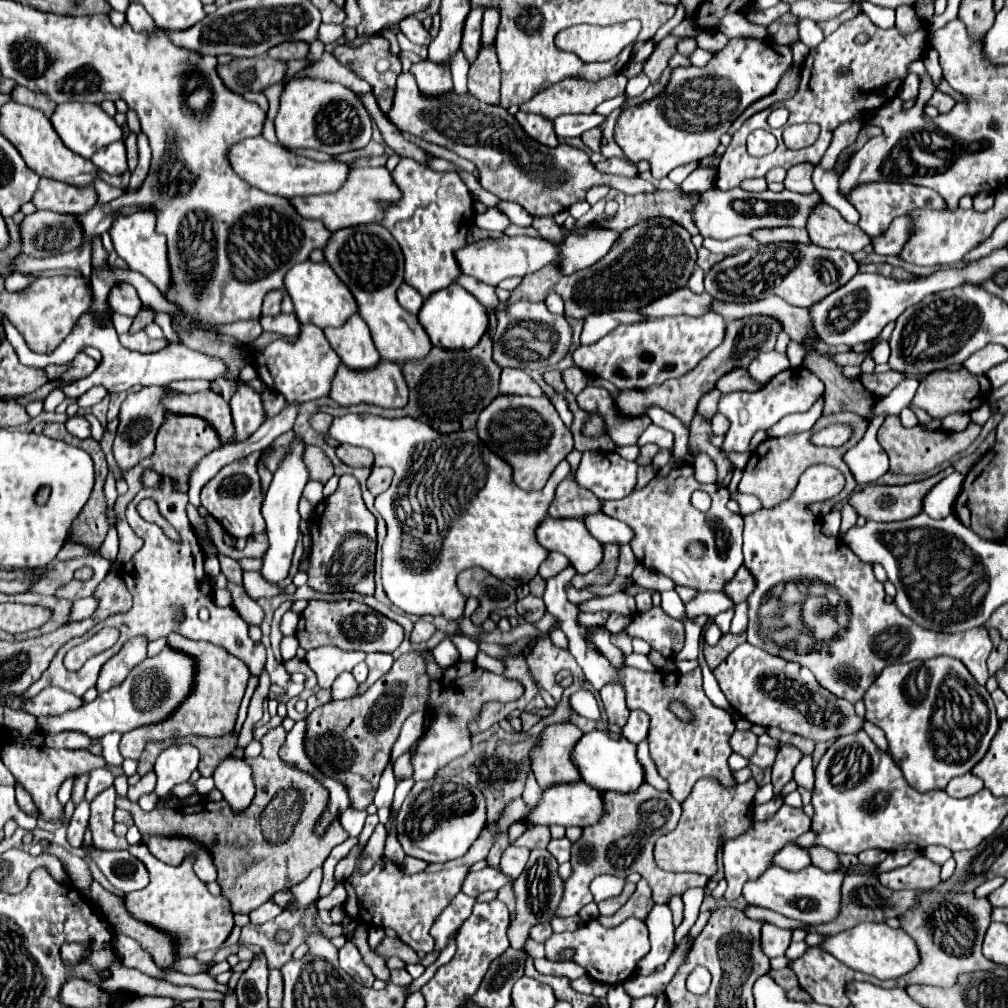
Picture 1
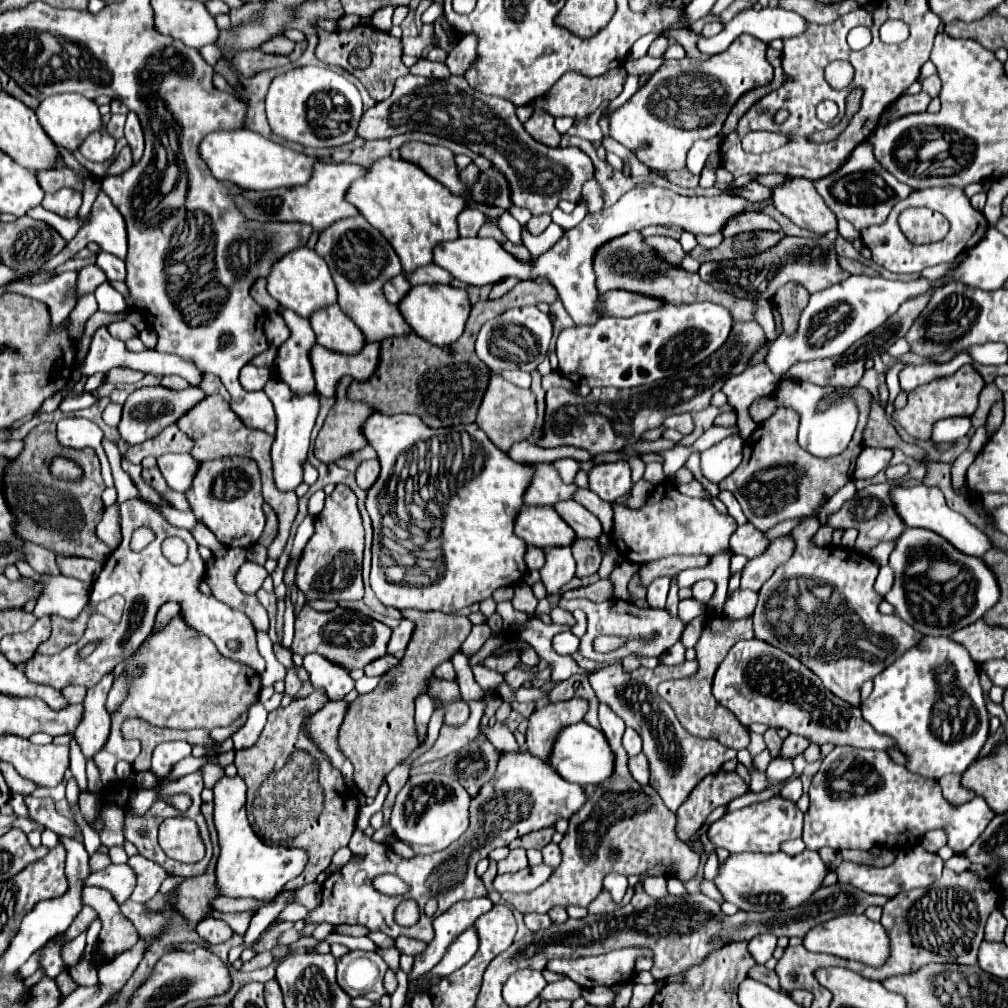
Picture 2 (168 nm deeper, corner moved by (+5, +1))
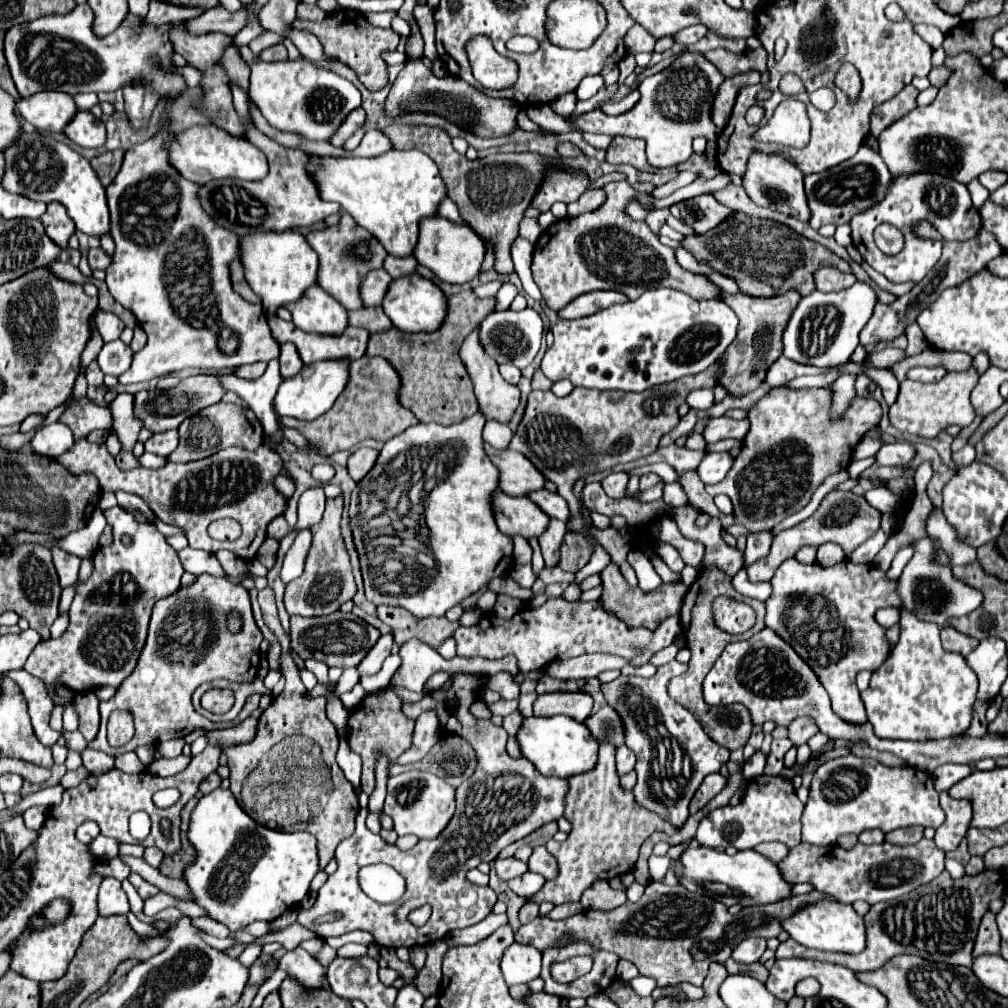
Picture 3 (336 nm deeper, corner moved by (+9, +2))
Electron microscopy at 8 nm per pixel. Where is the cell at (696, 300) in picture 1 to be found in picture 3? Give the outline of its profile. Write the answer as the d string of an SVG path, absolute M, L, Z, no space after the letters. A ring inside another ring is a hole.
M596 290L596 292L588 292L588 294L574 298L558 314L560 314L560 318L584 318L584 316L596 314L596 310L604 310L616 302L628 302L628 298L624 294L620 294L618 290Z

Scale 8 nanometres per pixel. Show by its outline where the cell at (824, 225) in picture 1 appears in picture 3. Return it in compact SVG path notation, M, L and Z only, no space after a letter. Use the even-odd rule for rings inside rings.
M754 152L748 160L748 170L744 174L744 190L758 206L788 214L792 218L798 218L800 222L810 222L812 212L804 194L802 180L804 180L804 174L782 156L776 156L776 154L768 156L762 152Z

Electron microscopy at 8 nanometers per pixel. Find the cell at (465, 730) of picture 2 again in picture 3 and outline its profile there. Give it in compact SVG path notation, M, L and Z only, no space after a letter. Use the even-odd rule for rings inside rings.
M498 700L498 702L494 702L494 704L486 704L486 706L488 706L488 710L490 710L492 714L498 714L498 716L508 716L510 712L514 712L514 710L516 710L518 702L516 702L516 700L512 700L512 702Z

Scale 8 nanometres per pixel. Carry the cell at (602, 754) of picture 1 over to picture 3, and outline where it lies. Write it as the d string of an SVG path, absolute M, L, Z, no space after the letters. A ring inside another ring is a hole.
M550 716L550 718L524 718L522 728L518 730L518 744L522 754L536 766L544 776L572 778L594 770L598 762L598 740L592 738L592 732L582 722L576 722L568 716Z

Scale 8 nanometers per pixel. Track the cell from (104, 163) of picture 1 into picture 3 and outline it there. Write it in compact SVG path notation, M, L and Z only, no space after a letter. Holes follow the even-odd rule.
M78 112L72 122L66 126L64 134L82 148L98 150L106 144L106 126L100 118L94 118L90 112Z

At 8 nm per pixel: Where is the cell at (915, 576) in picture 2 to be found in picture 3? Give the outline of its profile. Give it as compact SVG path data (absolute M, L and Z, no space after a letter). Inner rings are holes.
M930 538L914 540L912 546L916 546L916 554L896 582L896 594L900 594L904 610L912 610L920 620L934 622L944 628L952 618L966 616L982 604L982 594L976 588L954 578L950 566L940 566L940 562L936 562L936 546Z

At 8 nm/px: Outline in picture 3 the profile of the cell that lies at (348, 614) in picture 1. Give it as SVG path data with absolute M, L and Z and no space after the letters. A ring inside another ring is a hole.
M334 612L314 618L292 616L290 636L292 636L292 648L294 652L298 652L300 658L314 658L328 666L338 666L338 668L356 668L380 638L380 630L356 618L354 614Z

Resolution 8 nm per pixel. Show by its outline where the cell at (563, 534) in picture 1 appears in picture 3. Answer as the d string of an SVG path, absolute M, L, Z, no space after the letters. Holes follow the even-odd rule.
M498 492L494 494L492 506L498 528L506 536L524 536L526 540L532 540L548 528L548 514L544 514L528 496L514 498Z

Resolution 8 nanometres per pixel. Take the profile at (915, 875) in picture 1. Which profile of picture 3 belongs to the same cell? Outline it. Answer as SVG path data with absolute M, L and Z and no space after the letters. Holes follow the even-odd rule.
M924 838L914 846L892 846L882 842L878 846L856 844L852 850L842 850L840 846L820 848L802 842L780 862L780 870L788 882L810 882L816 890L832 894L844 904L852 904L856 900L876 904L932 882L944 870L944 852L938 850L932 840Z

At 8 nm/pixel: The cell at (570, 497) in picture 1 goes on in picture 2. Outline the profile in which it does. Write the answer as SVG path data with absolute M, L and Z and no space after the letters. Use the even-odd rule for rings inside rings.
M526 463L534 469L532 481L524 493L526 505L554 505L558 501L570 499L578 489L576 485L566 485L552 463Z

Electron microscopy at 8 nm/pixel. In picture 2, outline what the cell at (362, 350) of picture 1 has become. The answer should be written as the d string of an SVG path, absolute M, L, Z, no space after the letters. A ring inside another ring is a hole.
M338 303L314 311L310 315L310 325L316 335L316 343L330 351L354 355L356 351L360 351L360 347L364 347L362 331L338 307Z

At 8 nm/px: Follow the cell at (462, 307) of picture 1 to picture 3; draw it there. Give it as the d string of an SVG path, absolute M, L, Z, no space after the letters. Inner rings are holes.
M412 274L406 278L398 278L390 284L382 308L386 316L392 320L392 324L404 332L432 332L440 328L440 322L444 322L446 302L446 294L432 280L426 280L420 274Z

